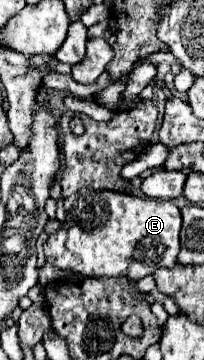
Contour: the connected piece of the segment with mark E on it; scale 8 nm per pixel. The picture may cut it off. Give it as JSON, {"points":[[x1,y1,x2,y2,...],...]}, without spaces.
{"points":[[80,188,76,194,64,200,66,218,62,226,52,232,44,244,46,260,56,268,74,270,80,276,124,276,130,274,132,280,140,280,148,274,154,274,156,268,170,268,176,264,180,252,180,226,182,216,180,208,172,200,154,200,138,198,112,190,92,190]]}

